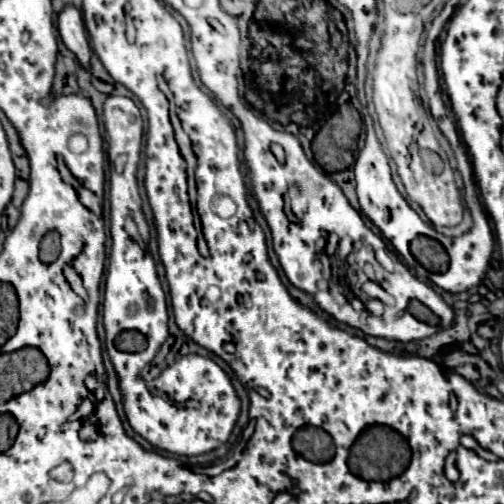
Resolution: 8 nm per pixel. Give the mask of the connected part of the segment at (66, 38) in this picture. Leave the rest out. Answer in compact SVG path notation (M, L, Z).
M66 7L58 15L58 33L68 49L76 55L76 59L82 61L86 67L92 53L88 45L88 37L84 33L84 23L82 23L82 13L76 7Z

